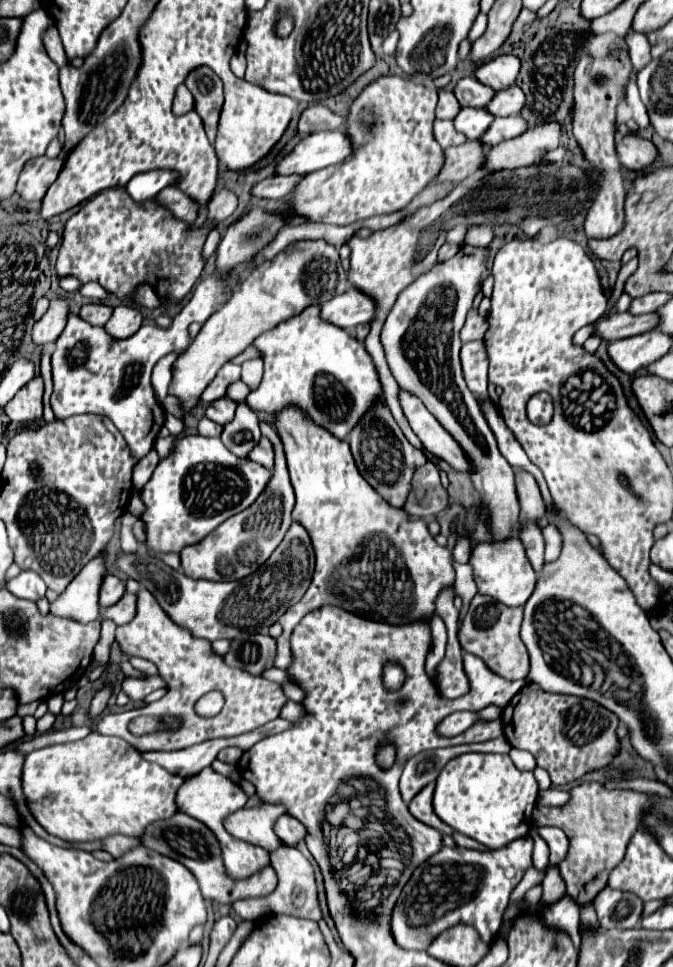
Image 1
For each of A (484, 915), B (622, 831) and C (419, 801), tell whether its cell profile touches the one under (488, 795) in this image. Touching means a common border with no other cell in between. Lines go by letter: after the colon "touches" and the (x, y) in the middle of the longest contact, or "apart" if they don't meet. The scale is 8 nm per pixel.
A: touches (508, 843)
B: touches (532, 814)
C: touches (436, 813)

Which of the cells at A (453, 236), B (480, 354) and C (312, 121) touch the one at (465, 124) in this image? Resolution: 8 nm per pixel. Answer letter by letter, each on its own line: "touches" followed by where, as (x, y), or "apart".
A: apart
B: apart
C: apart

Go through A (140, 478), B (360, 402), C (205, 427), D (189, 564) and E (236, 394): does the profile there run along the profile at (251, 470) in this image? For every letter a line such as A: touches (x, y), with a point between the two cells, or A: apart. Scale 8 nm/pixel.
A: touches (151, 476)
B: apart
C: touches (207, 436)
D: touches (231, 516)
E: apart

